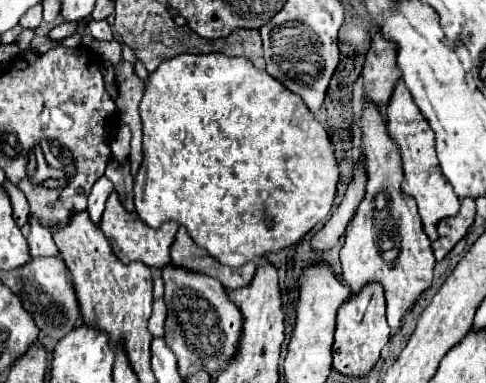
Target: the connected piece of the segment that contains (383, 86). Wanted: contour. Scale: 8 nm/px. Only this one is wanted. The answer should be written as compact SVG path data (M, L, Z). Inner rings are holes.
M374 35L362 73L366 97L378 107L386 107L392 89L400 79L400 69L396 67L396 47L384 41L380 35Z

